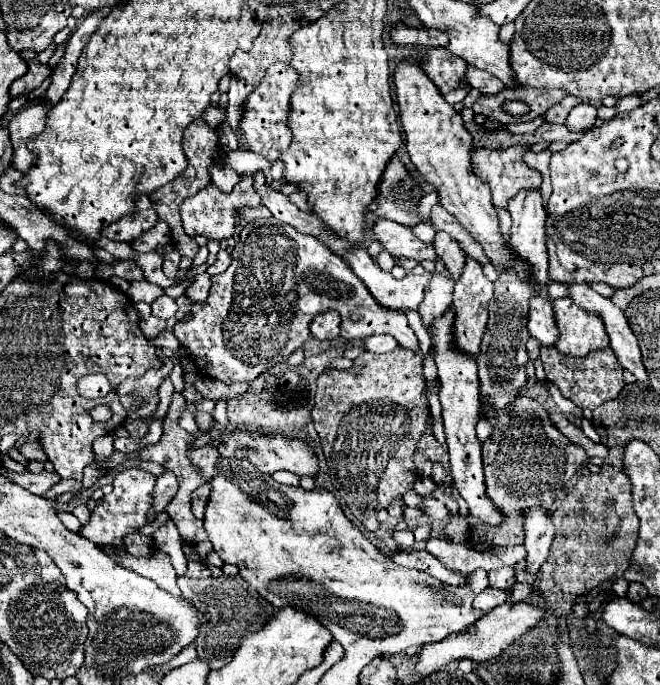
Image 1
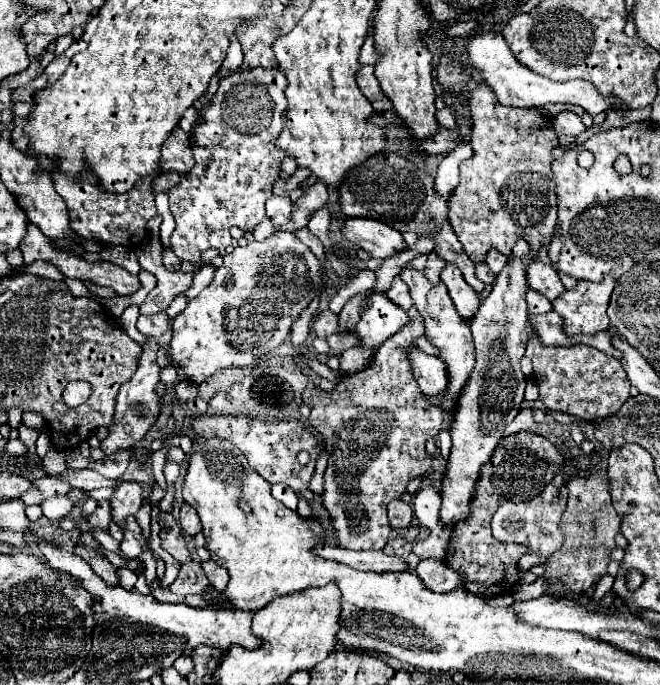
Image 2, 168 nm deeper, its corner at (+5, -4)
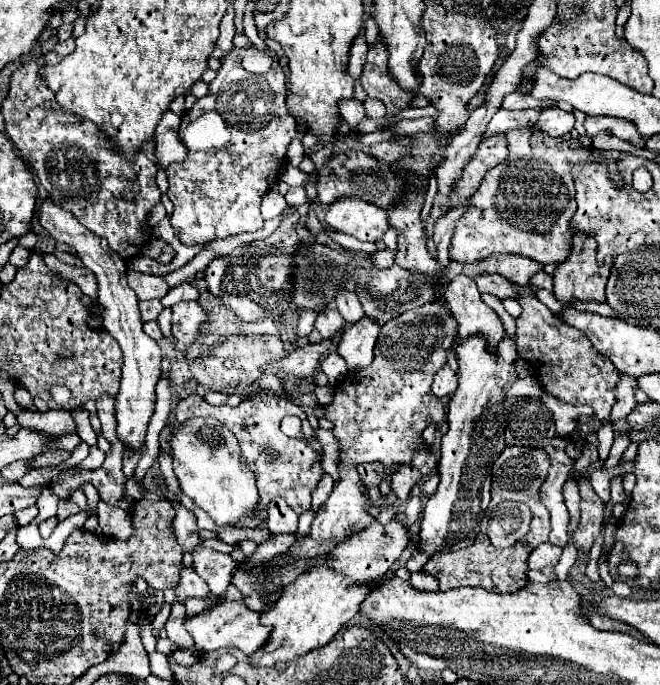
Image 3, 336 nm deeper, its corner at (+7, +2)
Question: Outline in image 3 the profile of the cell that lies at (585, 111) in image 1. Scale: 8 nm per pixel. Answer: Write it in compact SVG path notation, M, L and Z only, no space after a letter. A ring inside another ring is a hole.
M550 107L540 113L538 129L548 133L550 137L562 137L574 129L574 113L568 113L560 107Z

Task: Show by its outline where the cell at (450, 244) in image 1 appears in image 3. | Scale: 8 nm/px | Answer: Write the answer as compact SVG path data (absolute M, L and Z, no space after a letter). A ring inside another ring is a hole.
M456 275L452 281L448 281L444 297L454 319L458 321L460 339L480 333L488 339L490 347L496 347L502 341L502 321L494 313L494 309L484 305L472 277Z

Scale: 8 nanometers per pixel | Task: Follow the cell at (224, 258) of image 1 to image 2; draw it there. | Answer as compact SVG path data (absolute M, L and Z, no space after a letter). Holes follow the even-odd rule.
M204 265L204 267L194 275L194 283L190 285L190 289L186 289L182 295L184 295L184 297L188 297L188 299L192 299L192 297L200 295L200 291L202 291L202 289L206 289L206 287L210 285L212 275L214 275L214 267L212 267L212 265Z

